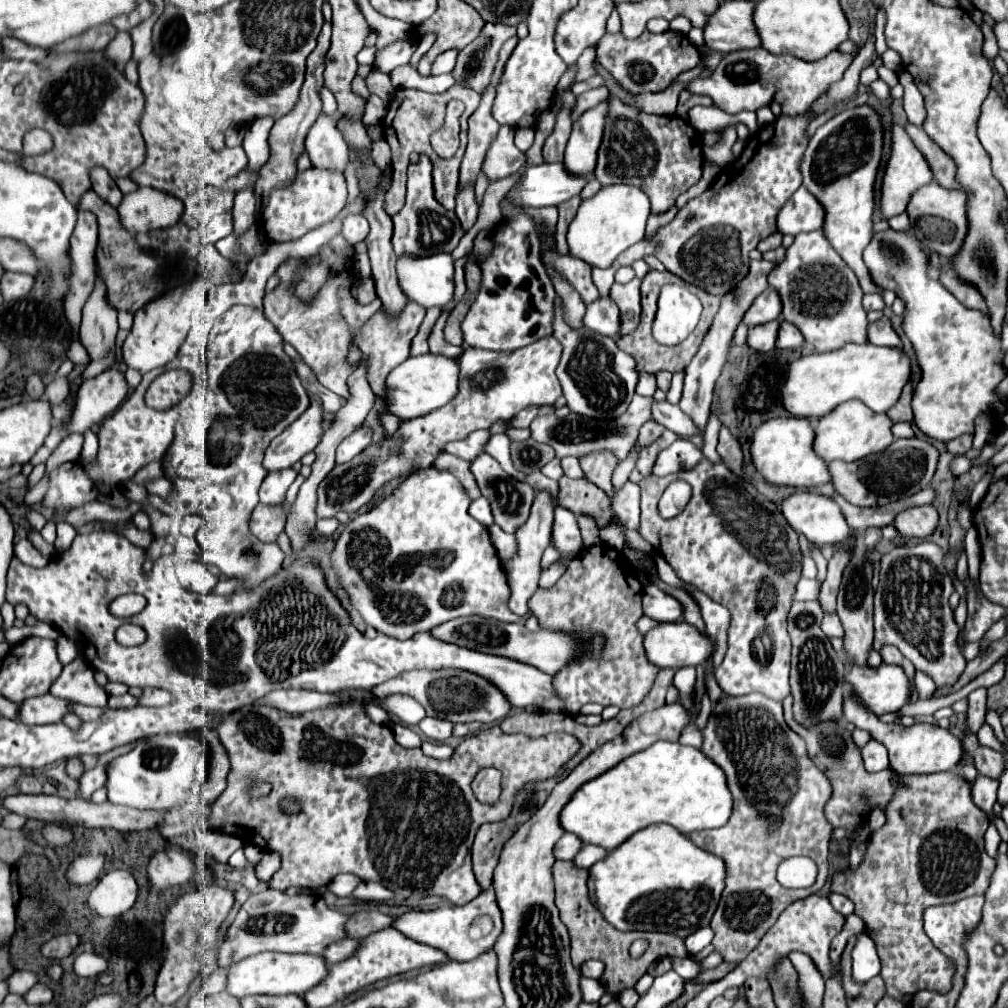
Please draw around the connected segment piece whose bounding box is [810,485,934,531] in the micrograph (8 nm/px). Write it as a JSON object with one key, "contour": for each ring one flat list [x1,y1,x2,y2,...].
{"contour":[[822,485,816,489,810,489,814,493,822,493,828,497,834,497,834,501,840,505,844,519,850,523,848,527,852,531,864,531,868,527,884,527,884,525,892,525,896,513,900,513,902,509,908,507,916,507,916,505,924,505,924,503,932,503,934,499,934,491,932,489,922,489,920,493,914,493,912,497,904,497,900,501,894,501,892,505,882,505,882,507,854,507,848,501,844,501,834,489,832,485]]}

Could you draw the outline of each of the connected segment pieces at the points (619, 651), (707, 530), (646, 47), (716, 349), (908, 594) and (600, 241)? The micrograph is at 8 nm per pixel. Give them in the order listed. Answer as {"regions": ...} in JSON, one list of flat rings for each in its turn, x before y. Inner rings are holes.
{"regions":[[[606,543,582,549,580,555,570,561,558,583,546,591,538,589,528,605,544,629,572,633,580,641,604,637,604,649,598,657,580,653,572,665,566,665,552,677,552,687,570,715,576,715,586,703,630,709,646,697,658,667,646,659,642,647,644,637,636,631,636,621,642,617,642,583,620,551,614,551,614,547]],[[702,459,694,469,680,471,668,477,644,477,640,483,642,489,642,521,640,535,666,559,666,563,676,571,682,581,700,587,706,595,710,595,716,603,722,603,730,611,730,627,728,627,728,651,724,661,716,669,716,681,722,687,724,695,740,697,748,693,762,693,774,701,782,701,790,695,790,637,786,631,786,615,792,605,792,593,800,579,800,545,798,535,790,529,790,525,780,515,780,509,760,495,752,485,738,479,726,465,710,463],[684,479,692,487,692,497,688,507,672,517,662,519,658,515,658,501,662,497,664,487,672,481],[766,579,766,595,758,595,762,581]],[[648,29,636,37,626,39,622,33,606,33,596,43,596,61,628,91,632,93,658,93,668,89,684,71,698,67,700,53,682,33,650,33]],[[752,261,750,263,750,271,748,277,744,277,744,281,740,281,740,285,736,285,736,289,732,289,732,293,726,293,724,297,720,297,720,309,708,329,708,333,704,335,704,341,698,349,698,353,694,355,694,359,690,361,690,365,686,367,686,379,684,379,684,391,682,391,682,399,678,403,678,407,694,421,696,427,700,427,700,435,704,435,704,427,708,423,710,417,710,403,712,403,712,391,716,385,716,379,722,373,722,367,726,363,728,357,728,349,732,343,732,335,734,329,740,325,744,313,750,309,750,305,754,303,754,299,768,287,768,273,776,263,770,261]],[[930,541,894,547,880,559,880,585,874,595,874,651,884,645,898,647,936,687,954,685,966,667,962,651,956,647,958,625,948,605,954,585,942,559,942,549]],[[630,185,602,187,594,197,584,199,568,229,570,255,586,261,592,267,610,267,614,259,638,243,646,233,646,219,650,215,650,201,642,189]]]}

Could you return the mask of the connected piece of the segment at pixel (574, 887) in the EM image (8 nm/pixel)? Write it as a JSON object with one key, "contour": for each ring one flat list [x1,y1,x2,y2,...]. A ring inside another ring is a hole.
{"contour":[[556,860,552,867,555,885,555,904,560,909,560,919,564,921,570,935,570,955,572,965,582,965,588,959,600,959,606,965,606,971,600,979,608,993,620,993,636,985,636,981,646,973,648,965,660,957,690,957,684,939,672,937,668,933,622,933,598,913,598,909,588,899,588,871,574,869,570,861],[636,939,646,939,650,943,648,951,640,959,632,959,628,949]]}

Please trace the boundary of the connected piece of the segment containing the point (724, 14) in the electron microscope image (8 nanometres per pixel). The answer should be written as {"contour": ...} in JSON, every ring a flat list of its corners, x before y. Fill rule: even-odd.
{"contour":[[722,1,704,27,704,45,720,53,760,47,752,13,754,1]]}

